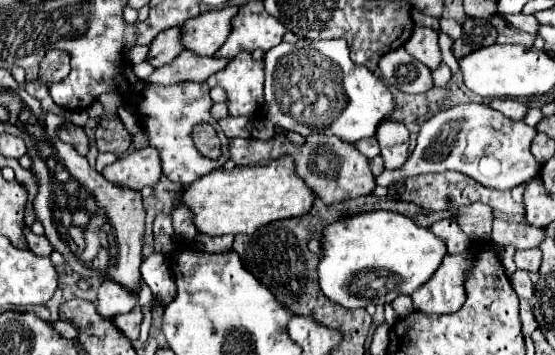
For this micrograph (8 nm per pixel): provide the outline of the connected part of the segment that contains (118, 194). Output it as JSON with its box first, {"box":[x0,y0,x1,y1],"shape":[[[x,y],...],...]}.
{"box":[20,89,144,293],"shape":[[[20,89],[20,97],[24,101],[24,105],[38,117],[40,125],[44,125],[48,129],[48,137],[52,139],[52,145],[56,149],[56,159],[66,167],[66,171],[70,173],[72,179],[76,179],[96,201],[96,205],[104,211],[104,215],[110,219],[110,225],[114,227],[114,235],[116,235],[116,243],[118,243],[118,253],[116,253],[116,261],[112,261],[112,269],[110,269],[110,279],[120,283],[124,289],[128,289],[130,293],[138,293],[140,289],[140,265],[144,261],[142,257],[142,245],[144,245],[144,207],[142,207],[142,197],[140,193],[134,193],[132,189],[118,189],[118,185],[110,185],[96,169],[92,169],[86,161],[86,157],[82,157],[80,153],[76,153],[76,149],[64,141],[58,139],[56,131],[64,125],[64,117],[60,115],[52,115],[52,113],[44,113],[38,99],[30,97],[24,93],[24,89]]]}

